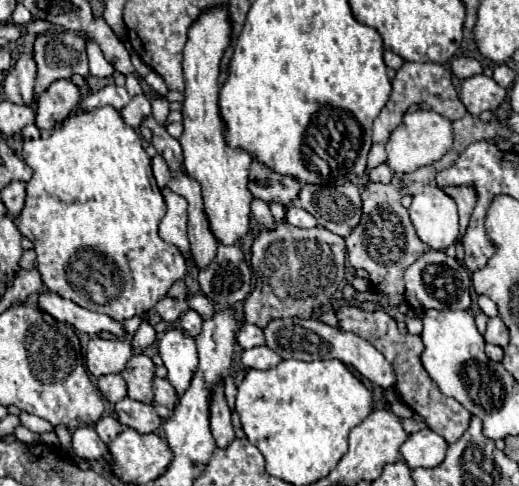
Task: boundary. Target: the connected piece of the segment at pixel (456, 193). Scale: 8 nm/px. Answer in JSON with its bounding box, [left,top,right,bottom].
[442,188,476,240]

